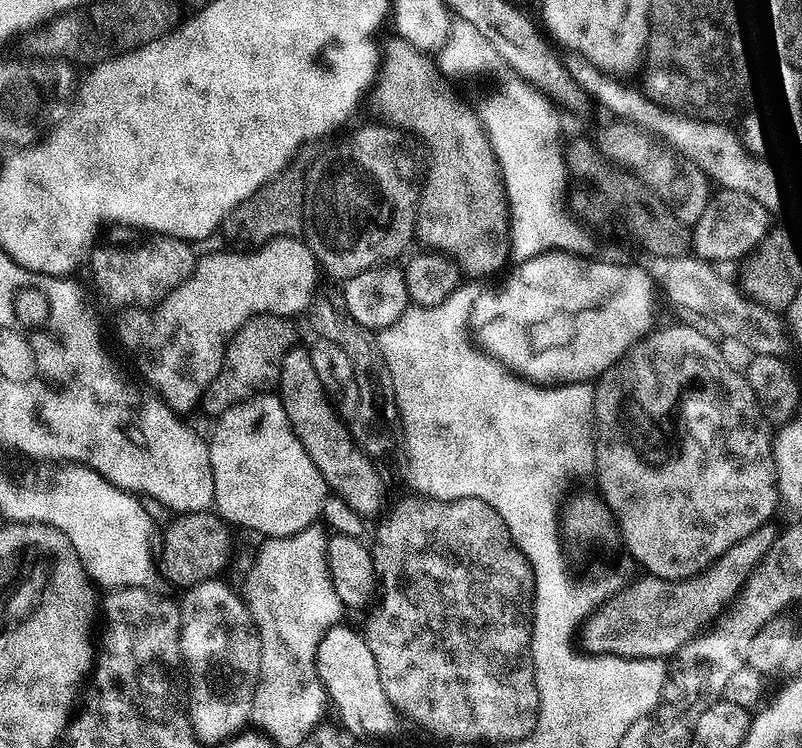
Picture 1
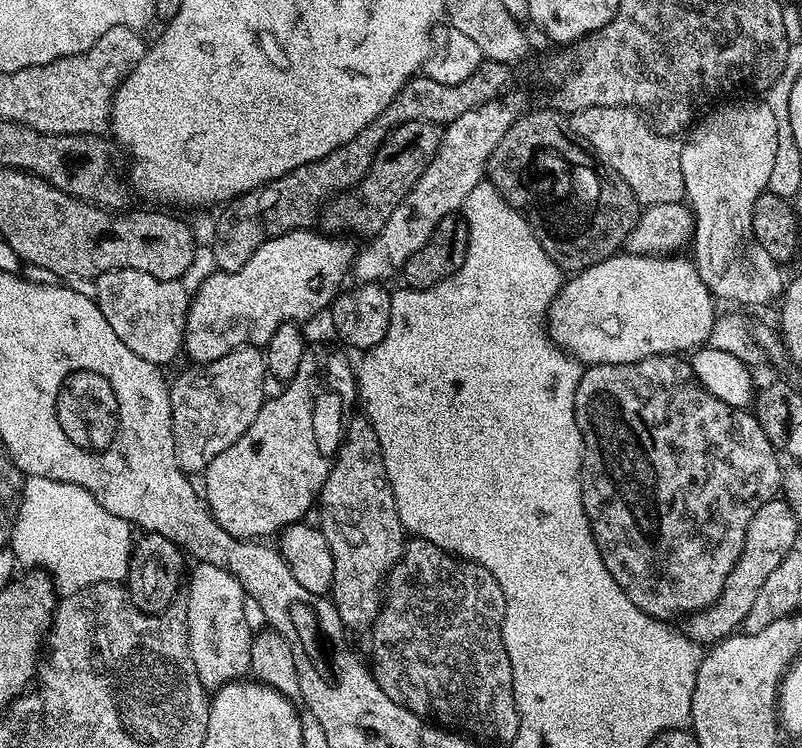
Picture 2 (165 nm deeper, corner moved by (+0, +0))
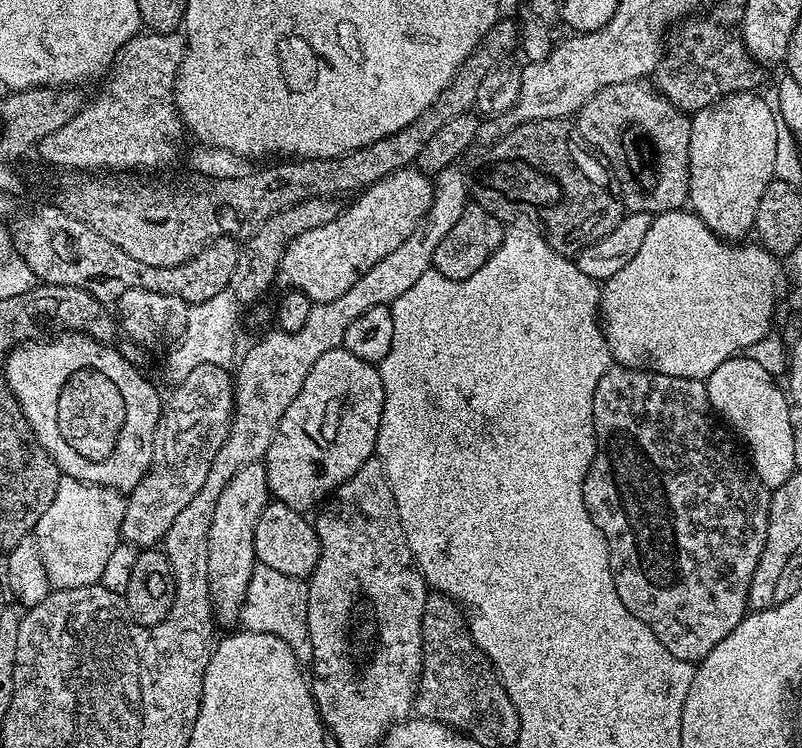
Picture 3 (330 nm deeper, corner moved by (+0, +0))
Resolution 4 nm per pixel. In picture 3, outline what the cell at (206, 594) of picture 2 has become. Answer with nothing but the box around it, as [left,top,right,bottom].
[208,463,269,625]

